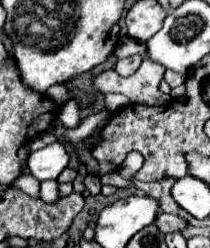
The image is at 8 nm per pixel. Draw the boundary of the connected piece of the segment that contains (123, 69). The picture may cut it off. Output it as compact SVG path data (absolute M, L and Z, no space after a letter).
M131 55L131 57L119 59L119 61L117 61L117 65L115 65L115 71L117 71L119 75L123 75L123 77L133 75L133 73L139 69L141 61L143 61L143 57L141 57L141 55Z

